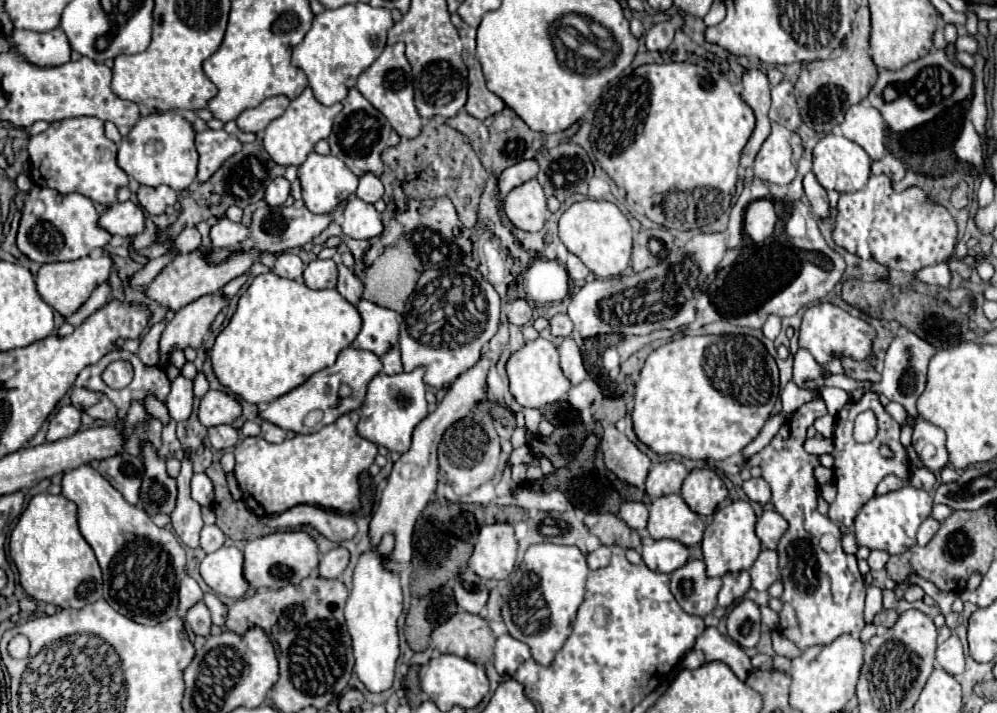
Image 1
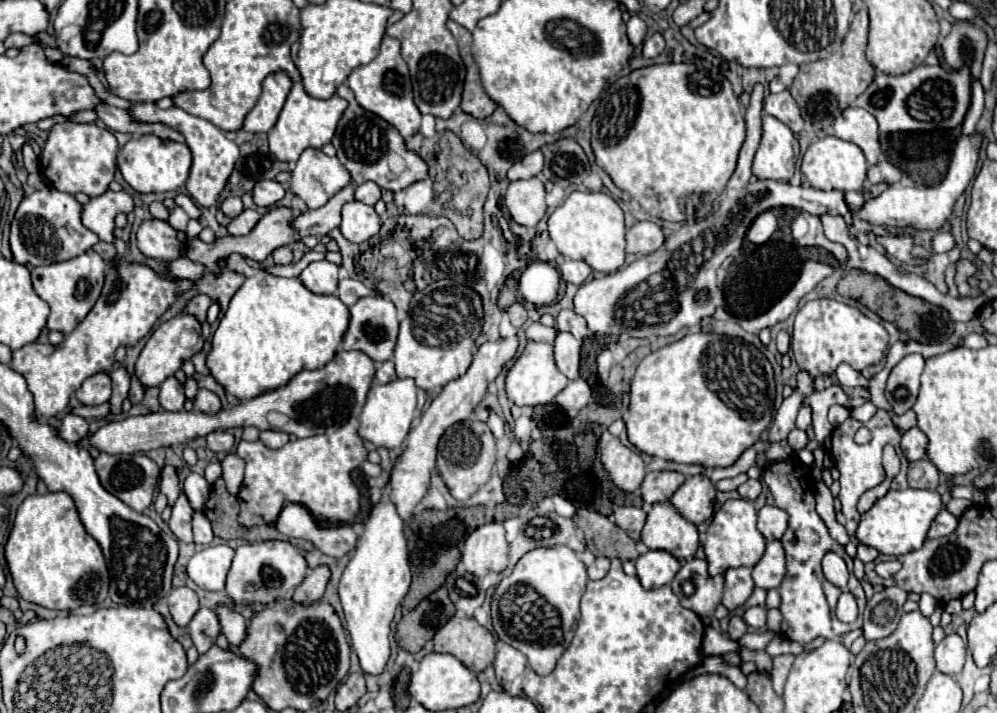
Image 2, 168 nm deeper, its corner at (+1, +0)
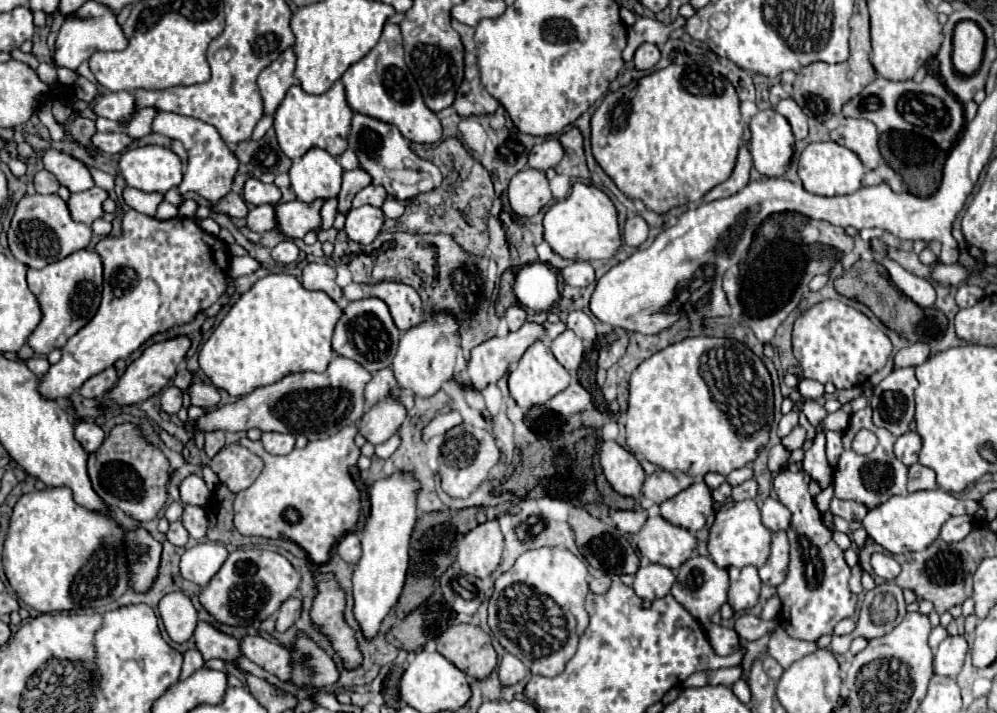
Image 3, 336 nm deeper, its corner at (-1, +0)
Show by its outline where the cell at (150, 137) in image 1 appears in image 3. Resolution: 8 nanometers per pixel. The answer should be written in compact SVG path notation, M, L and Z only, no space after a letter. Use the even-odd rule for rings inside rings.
M162 146L128 148L122 152L118 168L126 184L142 192L166 194L182 182L180 158Z

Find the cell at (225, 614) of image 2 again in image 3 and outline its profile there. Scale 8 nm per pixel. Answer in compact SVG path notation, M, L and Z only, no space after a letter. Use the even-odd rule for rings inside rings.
M248 636L242 640L242 654L280 680L292 680L292 658L284 646L268 642L262 636Z

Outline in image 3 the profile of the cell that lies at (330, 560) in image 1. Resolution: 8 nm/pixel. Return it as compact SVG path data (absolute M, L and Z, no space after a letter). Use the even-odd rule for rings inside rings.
M292 596L290 600L286 600L286 602L280 606L280 610L278 610L276 630L278 630L278 632L288 630L288 628L300 618L300 612L302 612L302 602L300 602L300 598Z

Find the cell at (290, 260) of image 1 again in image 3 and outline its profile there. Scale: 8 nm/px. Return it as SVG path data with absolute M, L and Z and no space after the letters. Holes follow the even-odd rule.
M284 240L284 242L280 242L280 244L276 244L272 248L272 258L276 262L282 262L282 264L296 262L296 258L298 258L298 246L292 240Z

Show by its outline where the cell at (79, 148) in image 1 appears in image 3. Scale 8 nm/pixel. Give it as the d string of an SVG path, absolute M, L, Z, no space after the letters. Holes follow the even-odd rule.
M50 148L50 150L46 150L42 162L44 162L44 168L48 172L52 172L58 178L58 182L62 186L66 186L70 192L84 192L94 186L94 180L90 176L86 164L72 158L70 154Z

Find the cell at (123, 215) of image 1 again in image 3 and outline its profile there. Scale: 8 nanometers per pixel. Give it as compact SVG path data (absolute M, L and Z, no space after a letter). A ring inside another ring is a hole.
M94 186L86 192L78 192L78 194L70 194L68 198L68 210L74 222L84 222L84 224L92 224L96 218L104 216L102 210L102 202L108 198L106 190Z

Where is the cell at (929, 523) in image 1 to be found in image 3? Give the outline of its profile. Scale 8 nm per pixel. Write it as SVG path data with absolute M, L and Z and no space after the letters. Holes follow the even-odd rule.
M954 516L950 518L944 526L942 526L942 532L940 532L940 538L944 542L960 542L964 540L974 528L974 518L972 516Z

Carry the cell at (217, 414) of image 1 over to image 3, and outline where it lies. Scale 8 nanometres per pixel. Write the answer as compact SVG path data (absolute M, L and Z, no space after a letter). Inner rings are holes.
M194 382L190 388L188 388L188 394L190 394L190 402L194 406L200 406L200 408L214 408L220 400L218 396L218 390L214 386L208 386L208 384L202 384L202 382Z

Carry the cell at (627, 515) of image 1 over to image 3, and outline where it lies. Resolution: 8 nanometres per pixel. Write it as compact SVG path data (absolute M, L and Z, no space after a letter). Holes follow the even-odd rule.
M616 510L612 512L612 520L616 522L618 530L624 534L636 534L648 518L646 510Z

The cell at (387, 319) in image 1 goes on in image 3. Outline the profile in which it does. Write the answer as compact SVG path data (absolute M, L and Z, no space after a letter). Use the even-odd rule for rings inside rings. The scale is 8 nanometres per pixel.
M364 298L356 302L348 302L344 308L340 320L334 328L332 348L338 356L346 356L354 362L358 362L368 372L378 372L382 368L390 368L396 348L398 348L400 332L392 322L392 316L388 312L388 306L380 302L380 298Z

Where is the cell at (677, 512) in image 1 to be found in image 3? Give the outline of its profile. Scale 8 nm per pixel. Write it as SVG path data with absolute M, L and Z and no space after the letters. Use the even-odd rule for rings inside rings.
M652 516L646 520L638 532L638 550L652 564L678 570L696 546L696 538L690 530L666 522L662 516Z

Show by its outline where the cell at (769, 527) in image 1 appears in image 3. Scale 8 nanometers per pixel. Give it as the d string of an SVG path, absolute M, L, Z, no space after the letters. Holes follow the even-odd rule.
M766 498L766 502L762 504L762 524L772 532L780 532L788 528L788 522L790 522L788 508L774 498Z

